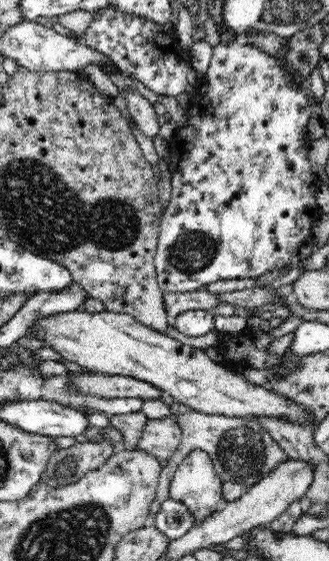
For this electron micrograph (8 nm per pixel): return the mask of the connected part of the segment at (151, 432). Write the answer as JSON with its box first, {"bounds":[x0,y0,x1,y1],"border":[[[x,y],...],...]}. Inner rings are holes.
{"bounds":[136,415,183,460],"border":[[[170,415],[162,419],[149,419],[136,448],[159,460],[168,460],[181,444],[182,439],[183,429],[177,417]]]}

